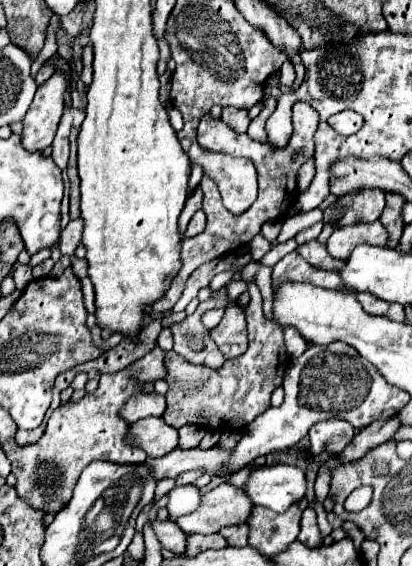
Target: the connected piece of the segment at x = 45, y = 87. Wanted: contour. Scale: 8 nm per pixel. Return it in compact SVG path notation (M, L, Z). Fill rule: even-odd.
M57 69L43 85L37 87L35 99L23 119L23 145L29 151L43 151L53 143L63 107L67 77Z

